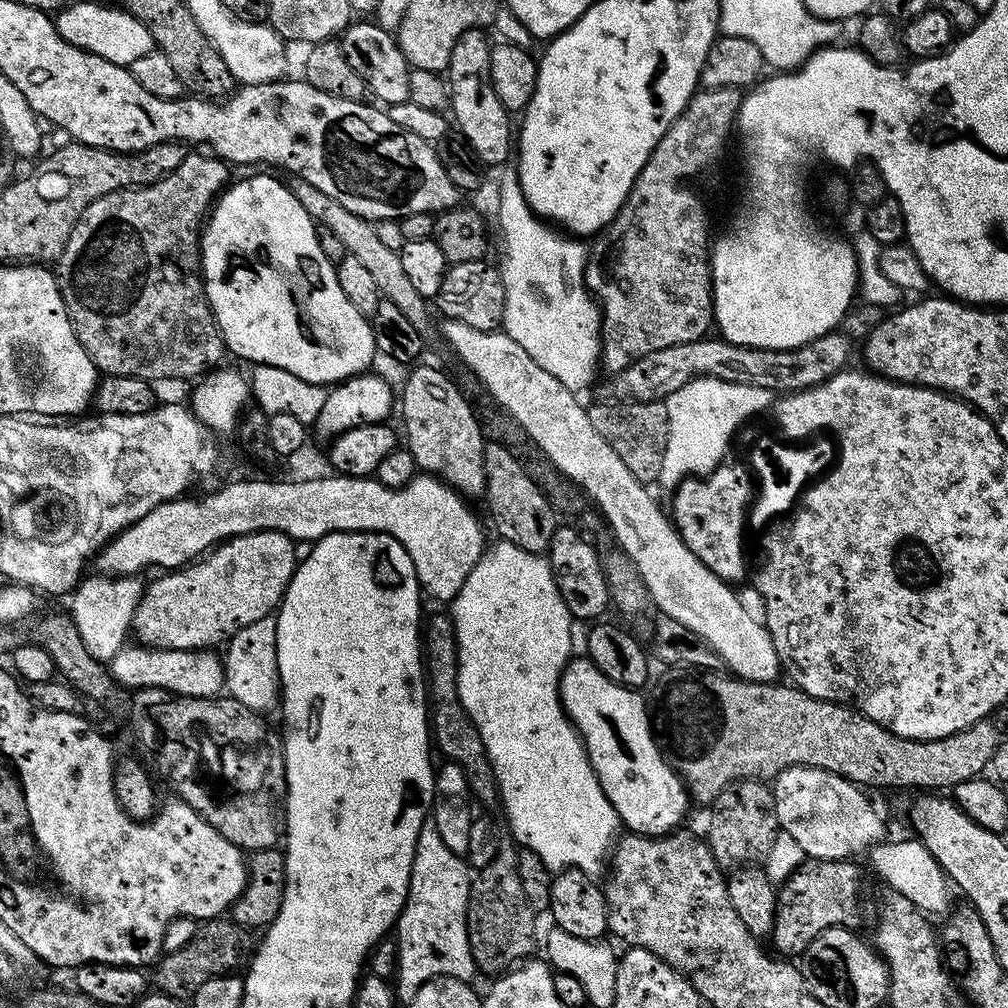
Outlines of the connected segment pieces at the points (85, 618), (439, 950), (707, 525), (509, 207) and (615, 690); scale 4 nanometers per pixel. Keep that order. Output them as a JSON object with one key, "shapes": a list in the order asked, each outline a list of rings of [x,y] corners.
{"shapes":[[[[92,574],[89,580],[87,578],[81,579],[71,593],[70,600],[72,600],[72,608],[70,607],[70,615],[72,621],[76,624],[76,629],[86,646],[86,650],[90,652],[95,660],[101,662],[112,661],[120,648],[124,647],[126,641],[129,639],[130,629],[132,627],[132,615],[135,614],[136,607],[140,605],[140,598],[143,596],[146,587],[145,581],[142,582],[140,579],[141,577],[139,575],[117,576]]],[[[431,818],[425,820],[416,843],[408,897],[394,925],[394,939],[398,946],[394,987],[401,1001],[414,998],[422,985],[439,976],[471,981],[472,975],[477,975],[468,937],[471,885],[472,876],[465,857],[454,854],[454,850],[442,842],[442,834],[438,834],[438,826],[434,826]]],[[[724,462],[707,476],[681,480],[671,493],[670,519],[682,542],[715,576],[729,582],[737,582],[744,576],[744,526],[750,504],[748,480],[750,484],[750,476],[748,478],[742,469],[731,468]]],[[[512,170],[500,180],[500,244],[504,247],[504,264],[500,268],[504,283],[503,331],[514,338],[546,374],[554,374],[562,386],[581,390],[588,383],[591,385],[597,379],[600,358],[600,309],[584,283],[585,245],[583,248],[579,239],[561,234],[532,211],[520,189],[520,179]]],[[[587,658],[569,659],[560,676],[560,702],[564,712],[571,720],[580,738],[584,742],[584,750],[588,754],[590,766],[596,772],[598,782],[610,798],[614,810],[620,816],[620,823],[629,833],[638,836],[667,836],[669,832],[679,829],[688,812],[690,797],[688,789],[680,775],[672,769],[665,755],[656,743],[652,734],[652,722],[648,719],[648,704],[640,697],[639,691],[623,688],[620,684],[610,682],[598,666]]]]}

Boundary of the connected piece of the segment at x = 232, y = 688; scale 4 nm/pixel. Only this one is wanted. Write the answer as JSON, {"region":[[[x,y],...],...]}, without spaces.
{"region":[[[274,614],[260,618],[227,641],[226,658],[223,657],[224,690],[241,708],[263,714],[279,707],[282,696],[277,654],[277,618]]]}

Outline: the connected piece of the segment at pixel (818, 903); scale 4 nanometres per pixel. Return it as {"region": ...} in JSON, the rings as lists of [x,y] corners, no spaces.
{"region":[[[805,859],[803,864],[788,875],[788,879],[779,885],[776,894],[776,920],[772,924],[770,941],[780,952],[793,958],[799,957],[828,928],[859,929],[860,919],[864,916],[864,904],[860,901],[860,891],[864,888],[864,876],[860,868],[851,859],[819,860]]]}

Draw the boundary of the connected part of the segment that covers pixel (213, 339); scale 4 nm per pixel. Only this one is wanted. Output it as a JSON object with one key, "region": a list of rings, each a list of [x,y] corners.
{"region":[[[203,151],[193,152],[196,152],[193,156],[192,153],[185,155],[182,166],[178,166],[178,170],[166,174],[161,180],[155,180],[153,184],[147,184],[141,188],[123,188],[90,202],[90,206],[86,206],[86,210],[76,219],[74,230],[66,242],[66,250],[62,250],[60,259],[55,261],[54,272],[58,277],[60,293],[64,299],[72,328],[76,331],[78,342],[82,342],[86,354],[95,362],[97,369],[104,376],[133,376],[149,382],[192,379],[195,381],[213,371],[223,361],[220,359],[226,356],[224,339],[204,293],[204,277],[200,270],[200,233],[206,223],[206,217],[212,211],[213,204],[216,203],[220,193],[229,187],[228,171],[230,168],[215,154],[203,156],[200,153]]]}

